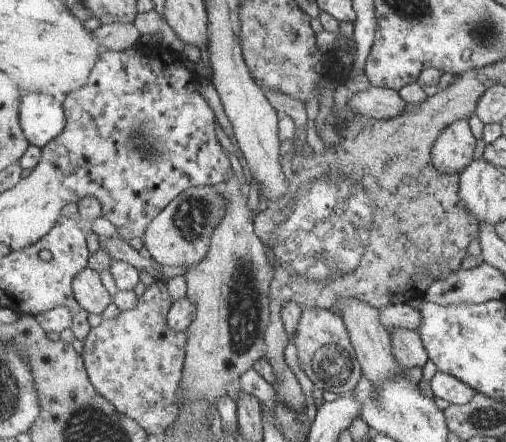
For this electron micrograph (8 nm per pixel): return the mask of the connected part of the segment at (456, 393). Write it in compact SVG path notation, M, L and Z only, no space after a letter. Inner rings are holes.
M442 371L435 374L431 385L435 397L455 405L467 405L478 393L481 393L463 380Z

